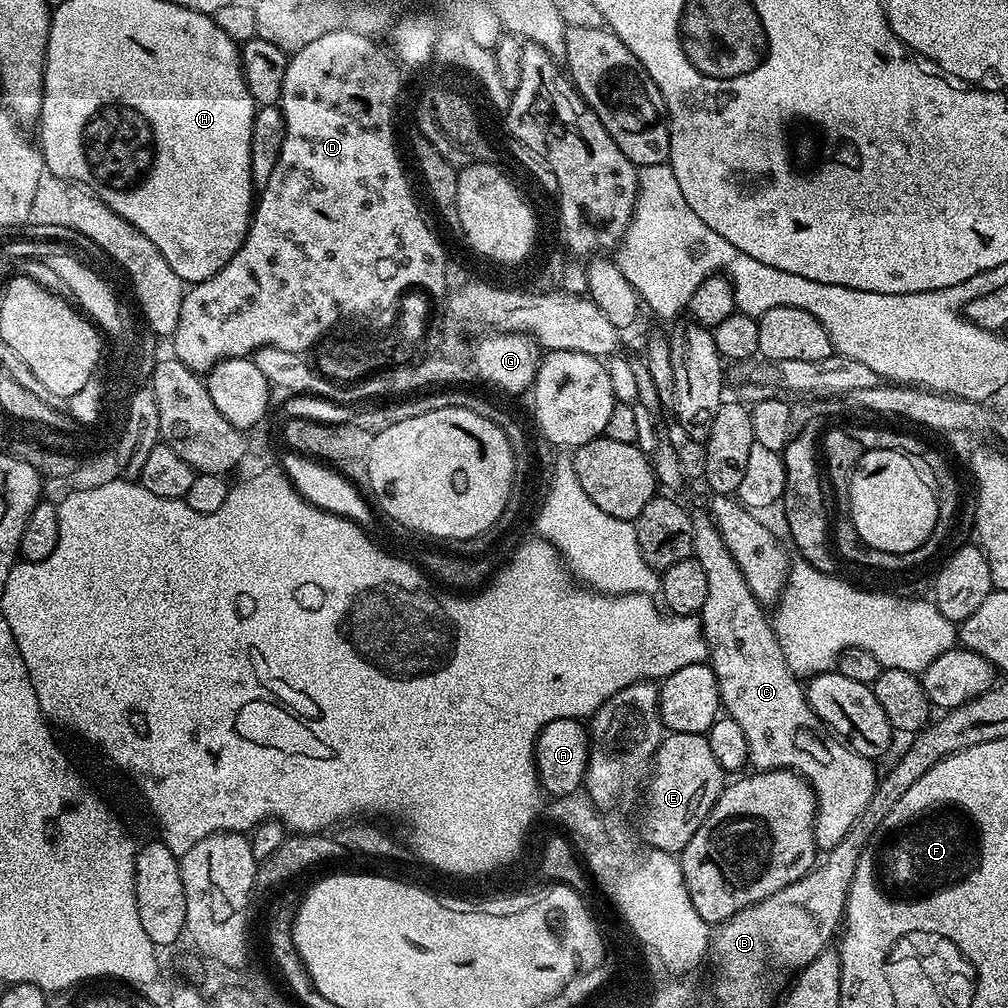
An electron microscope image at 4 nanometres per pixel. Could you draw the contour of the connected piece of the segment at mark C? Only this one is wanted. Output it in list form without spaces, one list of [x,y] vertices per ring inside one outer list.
[[[708,514],[692,516],[692,556],[706,573],[706,606],[702,606],[698,619],[704,630],[704,641],[708,643],[708,660],[716,675],[723,711],[734,722],[738,722],[738,726],[742,726],[742,734],[746,734],[748,764],[756,770],[789,768],[791,772],[803,776],[816,796],[814,838],[817,849],[827,850],[838,846],[838,842],[846,838],[850,826],[854,826],[858,814],[862,814],[862,810],[870,806],[870,798],[874,798],[878,783],[878,771],[872,765],[875,763],[869,757],[859,756],[839,739],[804,732],[805,685],[798,679],[797,673],[788,667],[776,632],[772,629],[769,613],[764,613],[765,605],[751,592],[742,570],[726,548],[722,535]]]

